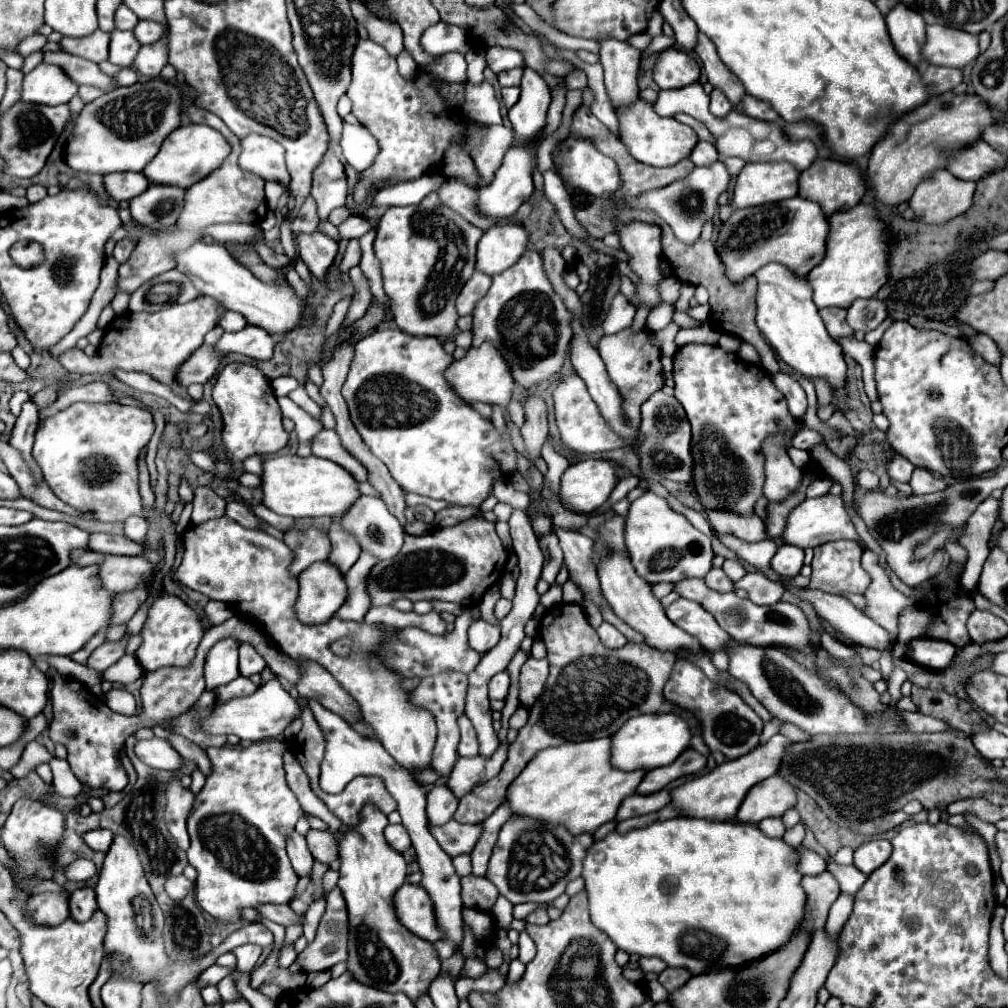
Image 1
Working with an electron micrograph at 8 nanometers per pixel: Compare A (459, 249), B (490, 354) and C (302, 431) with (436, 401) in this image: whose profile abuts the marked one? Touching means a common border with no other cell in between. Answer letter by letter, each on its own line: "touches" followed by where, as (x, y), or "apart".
A: touches (419, 335)
B: touches (452, 389)
C: apart

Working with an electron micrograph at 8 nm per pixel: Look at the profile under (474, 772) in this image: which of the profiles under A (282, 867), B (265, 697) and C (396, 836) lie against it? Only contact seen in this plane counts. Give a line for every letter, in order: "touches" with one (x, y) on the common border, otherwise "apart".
A: apart
B: apart
C: apart

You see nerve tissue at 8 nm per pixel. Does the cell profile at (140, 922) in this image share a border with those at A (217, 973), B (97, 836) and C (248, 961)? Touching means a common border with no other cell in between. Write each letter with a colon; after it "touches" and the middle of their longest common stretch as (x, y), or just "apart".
A: touches (205, 968)
B: touches (110, 845)
C: touches (247, 944)

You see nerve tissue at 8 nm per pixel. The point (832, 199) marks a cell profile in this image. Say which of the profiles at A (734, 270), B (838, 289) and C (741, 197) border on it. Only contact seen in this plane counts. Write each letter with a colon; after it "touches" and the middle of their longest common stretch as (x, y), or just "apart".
A: touches (816, 204)
B: touches (844, 210)
C: touches (797, 183)

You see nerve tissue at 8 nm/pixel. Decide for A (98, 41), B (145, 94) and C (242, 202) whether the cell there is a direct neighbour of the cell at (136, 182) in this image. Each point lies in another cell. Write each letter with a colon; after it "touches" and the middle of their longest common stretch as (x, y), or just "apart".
A: apart
B: touches (122, 171)
C: apart

